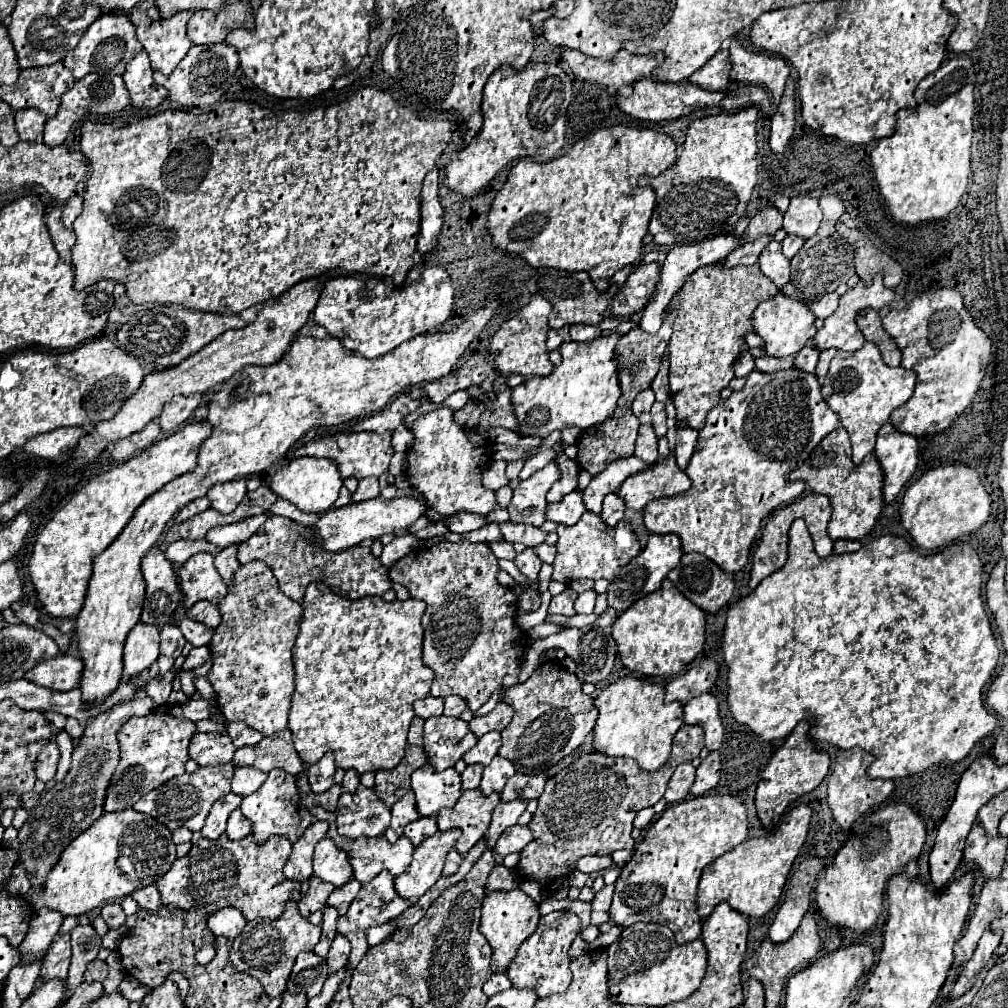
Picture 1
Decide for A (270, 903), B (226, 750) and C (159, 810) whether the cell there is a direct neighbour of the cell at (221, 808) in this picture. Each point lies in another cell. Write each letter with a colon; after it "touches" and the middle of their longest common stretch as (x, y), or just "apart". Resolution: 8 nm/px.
A: touches (214, 840)
B: apart
C: touches (212, 807)

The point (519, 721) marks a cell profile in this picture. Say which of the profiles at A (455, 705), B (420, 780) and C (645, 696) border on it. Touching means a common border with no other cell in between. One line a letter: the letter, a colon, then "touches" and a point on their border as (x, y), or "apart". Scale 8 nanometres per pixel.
A: apart
B: apart
C: touches (596, 710)

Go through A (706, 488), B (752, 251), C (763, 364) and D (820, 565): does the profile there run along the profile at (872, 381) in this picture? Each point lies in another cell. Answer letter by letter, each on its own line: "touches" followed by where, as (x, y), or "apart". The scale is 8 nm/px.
A: touches (827, 404)
B: apart
C: apart
D: apart

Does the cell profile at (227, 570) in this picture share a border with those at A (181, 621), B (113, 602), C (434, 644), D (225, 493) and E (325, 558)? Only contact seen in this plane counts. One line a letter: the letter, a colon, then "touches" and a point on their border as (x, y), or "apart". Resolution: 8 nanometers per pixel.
A: apart
B: apart
C: apart
D: apart
E: touches (237, 554)

